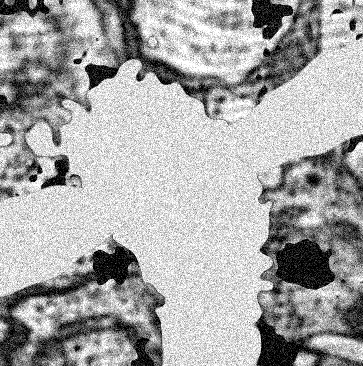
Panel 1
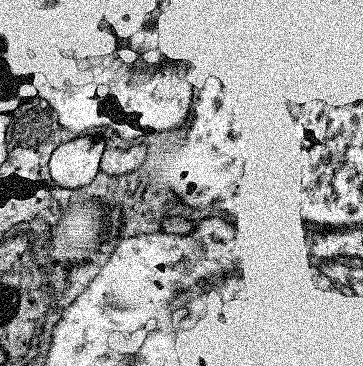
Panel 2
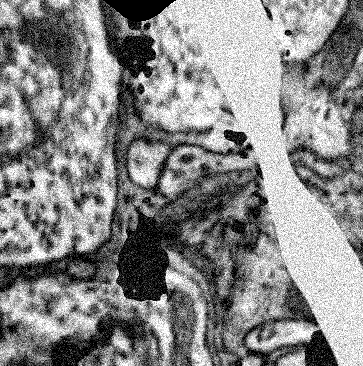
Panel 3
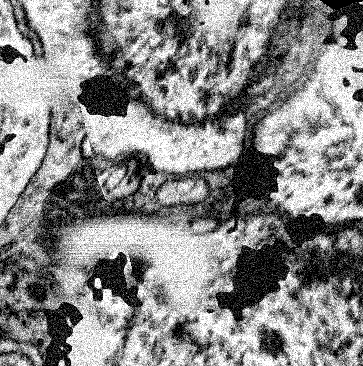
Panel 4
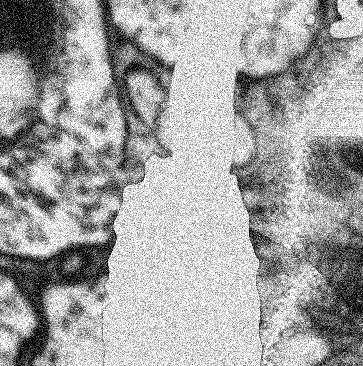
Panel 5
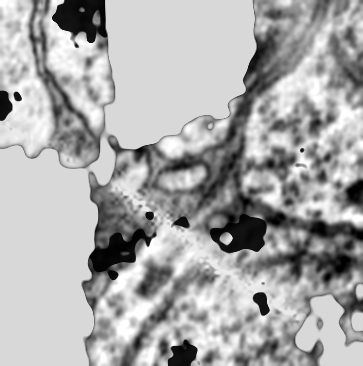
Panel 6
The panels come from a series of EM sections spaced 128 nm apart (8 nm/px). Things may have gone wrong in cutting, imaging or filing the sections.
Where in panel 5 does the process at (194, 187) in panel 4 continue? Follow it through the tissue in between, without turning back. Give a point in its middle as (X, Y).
(148, 96)

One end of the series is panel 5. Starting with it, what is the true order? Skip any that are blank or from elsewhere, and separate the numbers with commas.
5, 3, 1, 2, 6, 4

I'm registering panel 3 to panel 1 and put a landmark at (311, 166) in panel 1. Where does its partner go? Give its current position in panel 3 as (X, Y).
(319, 118)

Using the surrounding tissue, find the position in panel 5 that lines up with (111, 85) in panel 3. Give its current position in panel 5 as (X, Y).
(86, 53)

